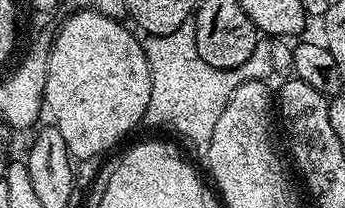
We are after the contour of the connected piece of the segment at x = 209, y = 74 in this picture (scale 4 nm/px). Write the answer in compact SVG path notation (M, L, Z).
M193 23L181 24L172 34L151 36L145 41L150 67L150 101L146 107L145 123L159 124L194 144L205 146L212 142L212 130L220 122L220 113L228 106L228 98L246 80L251 79L249 67L217 68L208 66L196 50L196 30Z

